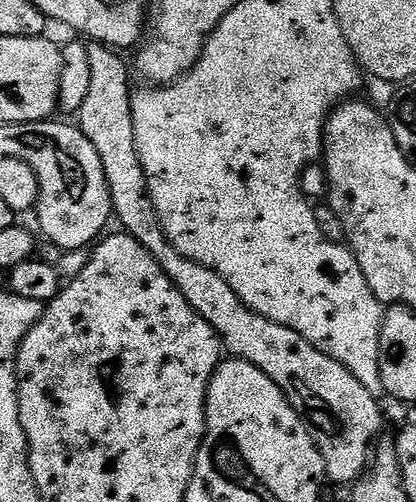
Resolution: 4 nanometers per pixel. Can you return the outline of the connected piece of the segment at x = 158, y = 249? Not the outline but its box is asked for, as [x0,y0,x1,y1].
[76,43,383,485]

